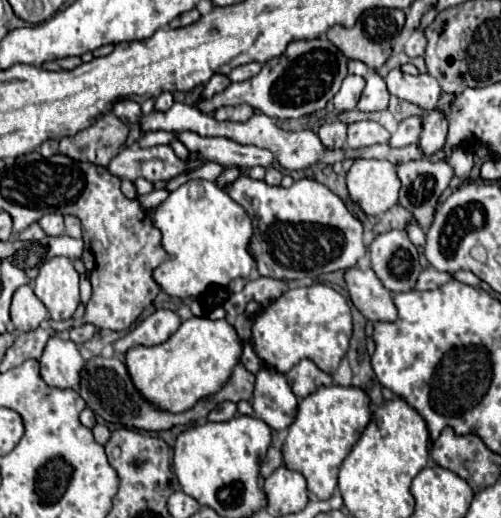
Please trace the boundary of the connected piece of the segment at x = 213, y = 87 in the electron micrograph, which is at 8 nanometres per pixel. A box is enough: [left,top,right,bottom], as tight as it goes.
[202,73,230,97]

